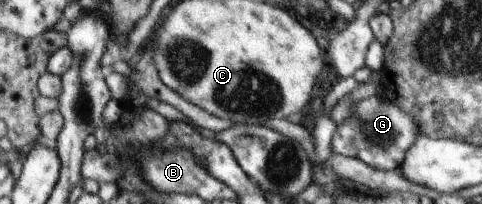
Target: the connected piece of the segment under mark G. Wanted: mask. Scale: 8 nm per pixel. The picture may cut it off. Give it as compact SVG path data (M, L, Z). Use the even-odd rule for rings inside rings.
M373 95L356 101L352 116L337 124L330 139L330 151L355 158L376 170L398 170L405 161L406 151L414 145L420 127L411 114L398 108L393 102Z

